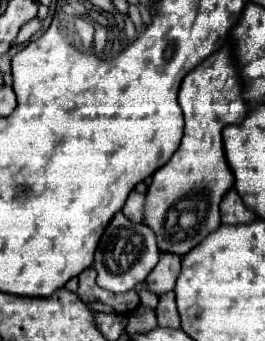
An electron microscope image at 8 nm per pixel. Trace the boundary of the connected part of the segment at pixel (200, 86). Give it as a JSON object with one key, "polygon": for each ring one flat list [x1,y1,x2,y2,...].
{"polygon":[[229,44,185,76,179,90,179,106,185,116,185,134,171,162,153,174,145,196,143,224,155,232,159,252,185,256,207,234,219,228,219,202,235,182,225,160,221,132,229,124,241,124,247,116,247,106]]}

